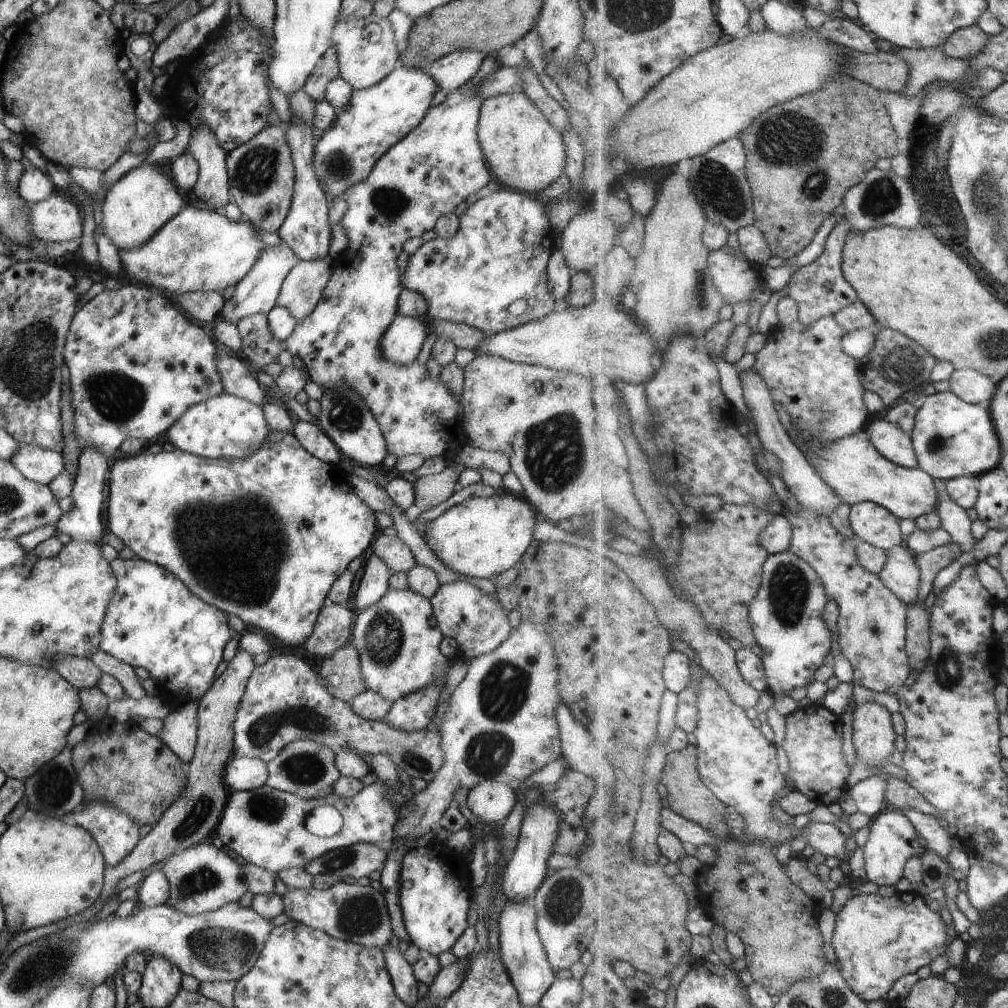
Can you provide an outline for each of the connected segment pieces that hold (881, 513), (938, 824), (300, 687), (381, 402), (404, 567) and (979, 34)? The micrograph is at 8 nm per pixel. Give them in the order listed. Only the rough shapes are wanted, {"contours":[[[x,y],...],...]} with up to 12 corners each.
{"contours":[[[879,503],[853,504],[850,528],[886,551],[908,540]],[[915,809],[910,818],[926,850],[948,862],[953,836],[943,822]],[[276,650],[254,666],[232,756],[267,763],[301,739],[380,754],[430,781],[438,731],[358,717],[313,666]],[[473,77],[344,192],[347,248],[283,340],[397,458],[465,443],[458,398],[379,339],[407,238],[489,182]],[[380,535],[372,552],[392,573],[406,573],[415,561],[396,535]],[[977,25],[957,29],[944,42],[948,57],[976,55],[990,36]]]}

